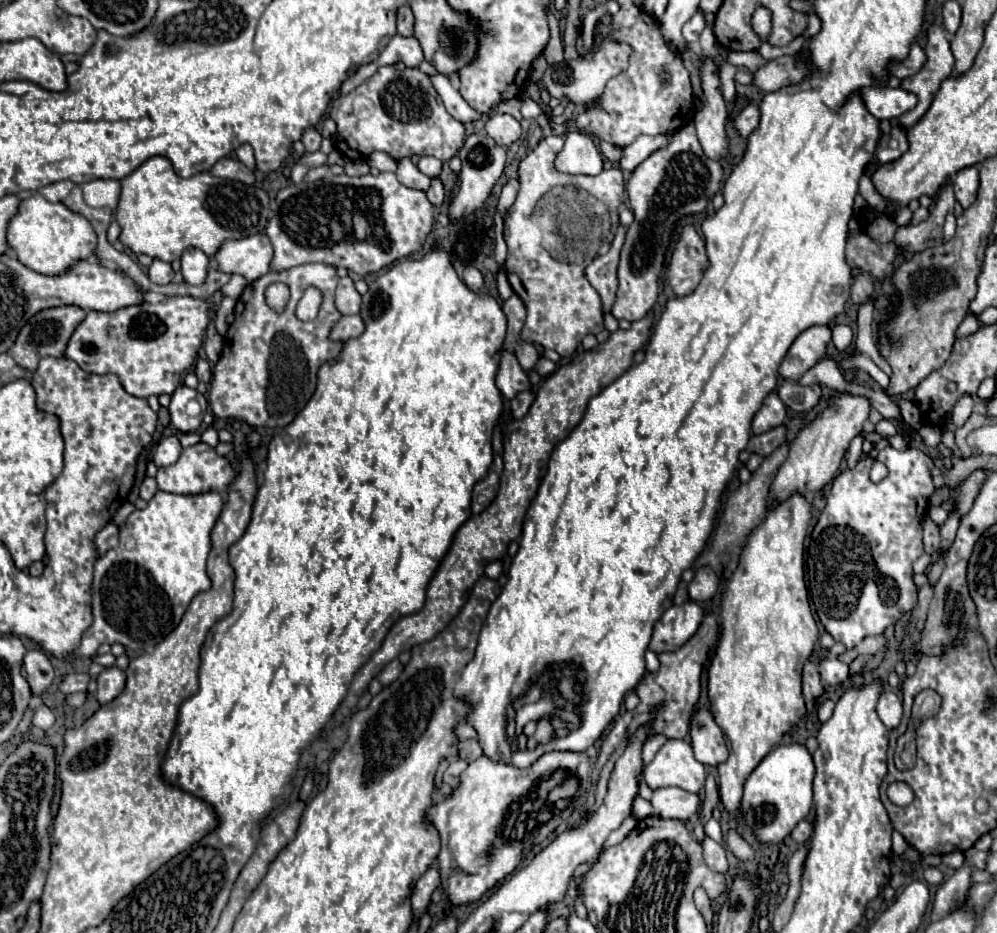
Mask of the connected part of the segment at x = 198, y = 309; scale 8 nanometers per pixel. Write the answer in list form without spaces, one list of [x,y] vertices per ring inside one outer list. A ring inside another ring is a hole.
[[[216,292],[208,300],[172,296],[160,304],[144,302],[116,312],[88,312],[68,342],[66,358],[92,374],[116,374],[124,390],[136,398],[172,394],[184,372],[194,366],[208,328],[210,306],[218,306],[220,300],[222,294]]]

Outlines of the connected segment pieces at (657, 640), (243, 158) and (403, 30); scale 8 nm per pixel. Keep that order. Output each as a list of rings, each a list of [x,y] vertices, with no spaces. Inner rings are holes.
[[[696,602],[670,606],[654,624],[654,634],[648,648],[660,654],[684,646],[690,640],[690,636],[698,630],[702,618],[704,618],[704,610]]]
[[[242,144],[238,150],[236,150],[236,156],[238,160],[248,166],[250,170],[254,170],[254,152],[252,152],[252,146],[250,144]]]
[[[402,6],[398,10],[398,34],[400,36],[412,36],[414,34],[414,16],[408,6]]]

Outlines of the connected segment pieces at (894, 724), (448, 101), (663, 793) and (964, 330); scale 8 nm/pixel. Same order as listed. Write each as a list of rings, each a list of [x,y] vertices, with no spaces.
[[[886,690],[886,692],[880,696],[876,710],[878,710],[880,720],[884,722],[884,726],[886,726],[888,730],[898,728],[900,718],[902,718],[902,700],[900,700],[892,690]]]
[[[444,74],[432,76],[432,84],[434,84],[434,88],[438,90],[438,94],[440,94],[440,98],[442,98],[446,110],[448,110],[458,122],[478,122],[478,120],[482,118],[482,114],[476,112],[474,108],[470,108],[470,106],[466,104],[466,100],[460,96],[460,92],[452,88],[452,84],[448,82],[448,78],[446,78]]]
[[[658,788],[652,796],[654,814],[660,818],[688,820],[700,808],[698,794],[690,794],[682,788]]]
[[[968,314],[968,316],[964,318],[964,322],[960,324],[960,328],[958,328],[958,336],[974,334],[978,328],[980,328],[980,320],[978,320],[978,316],[976,316],[976,314]]]

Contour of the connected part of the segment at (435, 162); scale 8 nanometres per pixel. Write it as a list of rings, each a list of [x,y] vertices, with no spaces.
[[[430,156],[420,158],[416,166],[418,166],[420,172],[424,172],[426,176],[438,176],[440,170],[442,170],[442,162],[440,162],[438,158],[430,158]]]

